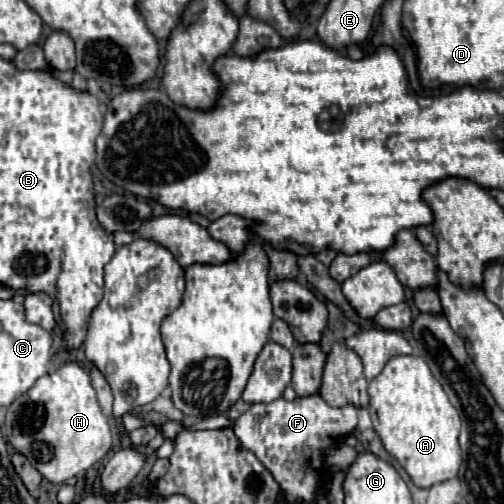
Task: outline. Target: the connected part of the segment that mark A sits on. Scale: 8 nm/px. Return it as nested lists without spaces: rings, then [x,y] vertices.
[[[415,355],[393,357],[369,383],[367,393],[369,409],[377,415],[375,431],[417,487],[431,487],[457,477],[461,465],[461,447],[457,441],[461,429],[459,413],[425,359]]]

